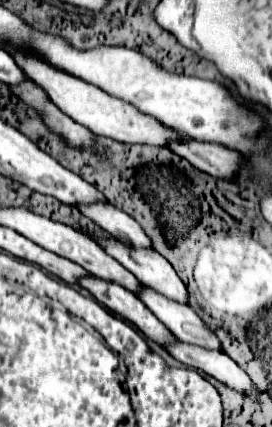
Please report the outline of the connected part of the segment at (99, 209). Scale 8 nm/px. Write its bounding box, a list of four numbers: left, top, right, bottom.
[76,202,152,248]

